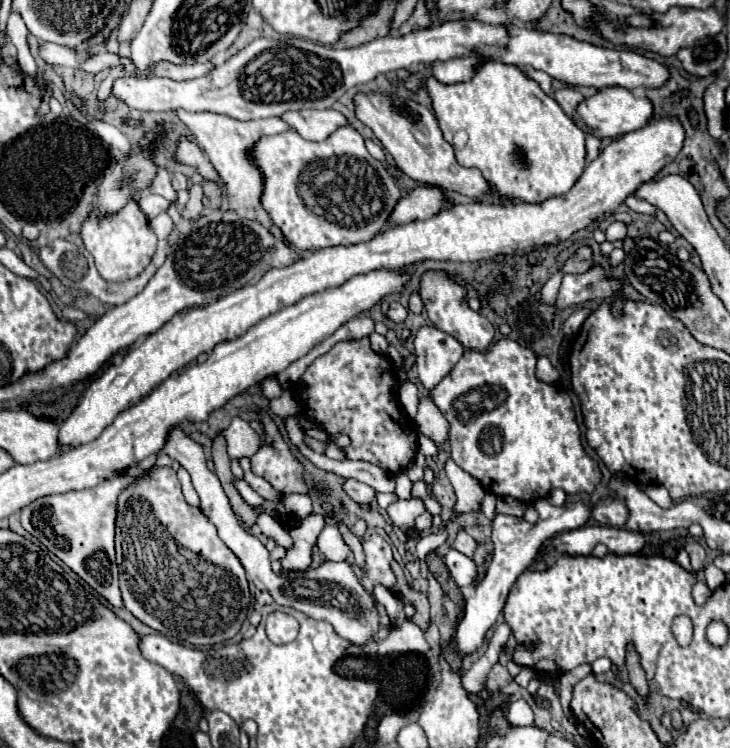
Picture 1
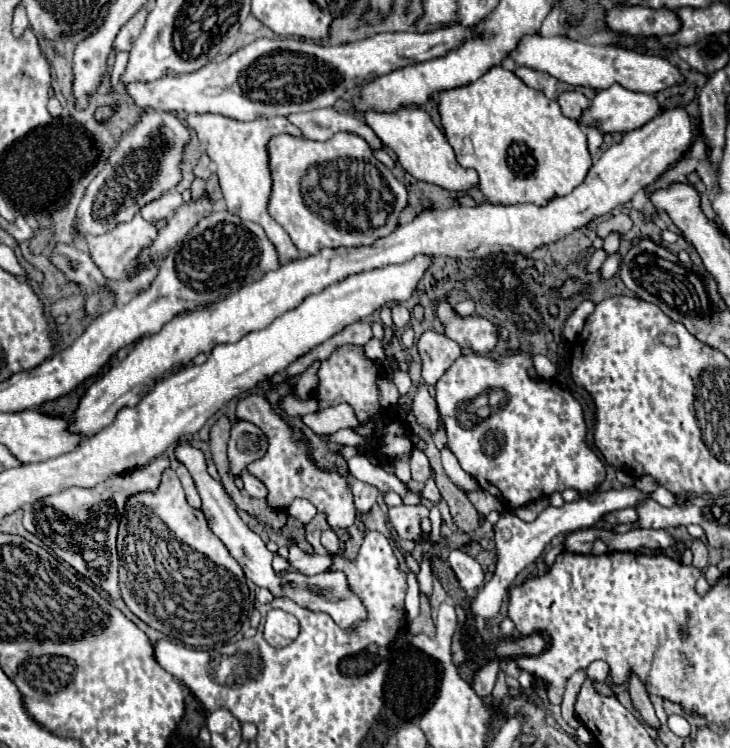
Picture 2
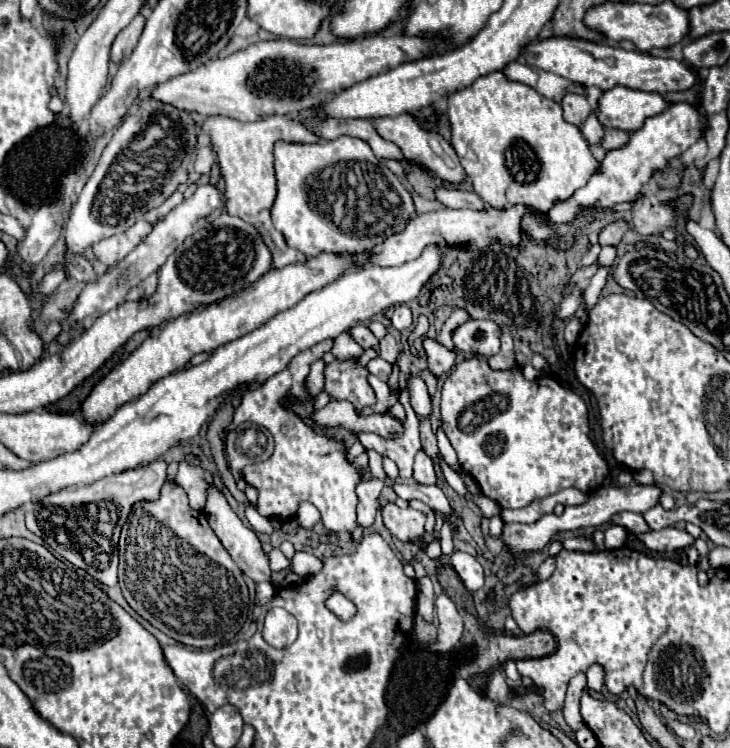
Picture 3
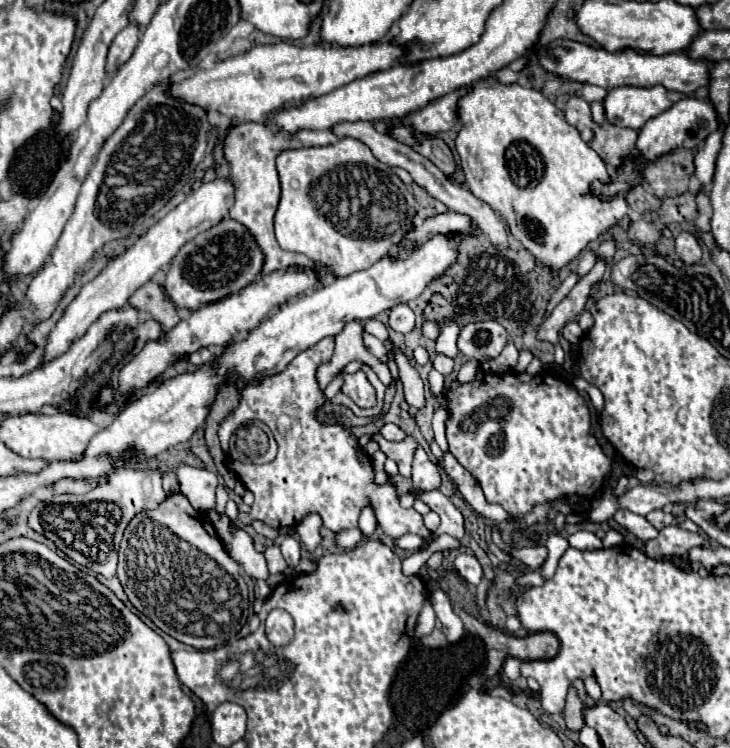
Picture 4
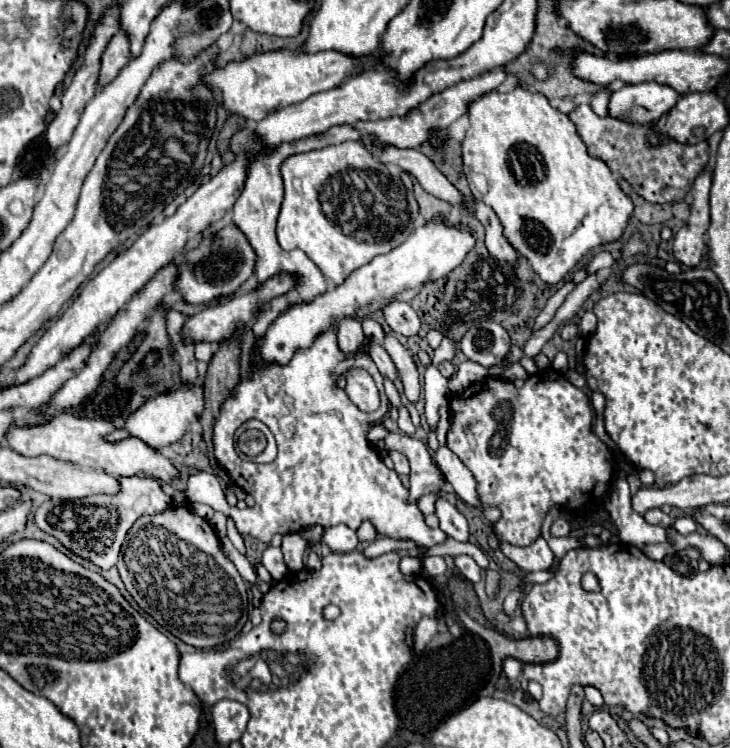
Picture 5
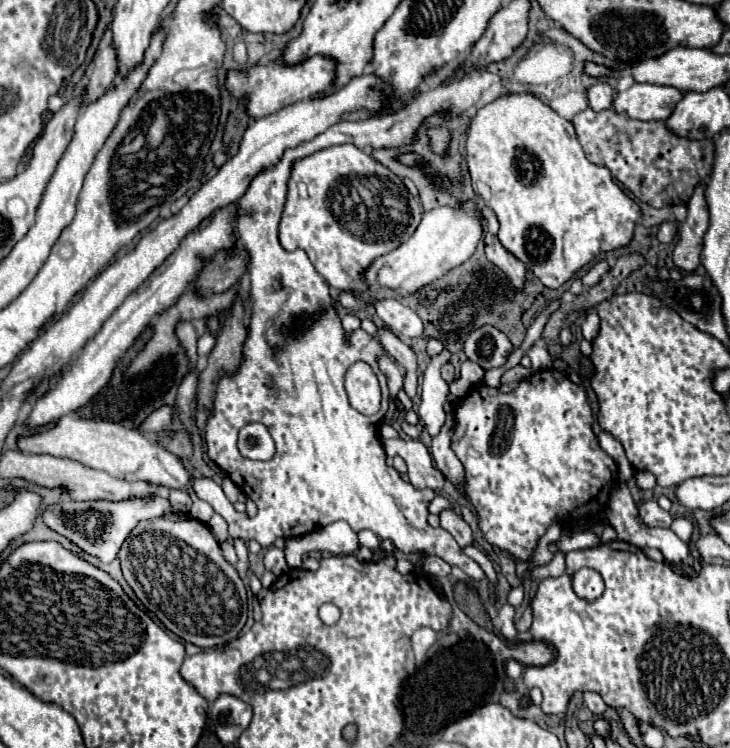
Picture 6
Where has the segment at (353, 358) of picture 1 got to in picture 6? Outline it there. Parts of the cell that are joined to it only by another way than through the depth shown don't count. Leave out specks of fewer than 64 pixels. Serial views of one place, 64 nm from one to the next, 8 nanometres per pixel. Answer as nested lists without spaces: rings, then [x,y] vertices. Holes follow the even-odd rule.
[[[364,362],[354,364],[346,372],[346,392],[350,404],[362,414],[376,414],[380,410],[380,386],[372,368]]]

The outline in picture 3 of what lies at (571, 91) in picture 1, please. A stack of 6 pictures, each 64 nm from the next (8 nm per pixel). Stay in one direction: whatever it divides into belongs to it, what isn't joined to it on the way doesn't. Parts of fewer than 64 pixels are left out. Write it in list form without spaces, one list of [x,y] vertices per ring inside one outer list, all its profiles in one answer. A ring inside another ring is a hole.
[[[566,94],[560,106],[564,110],[564,118],[576,126],[582,126],[590,114],[590,102],[582,94]]]

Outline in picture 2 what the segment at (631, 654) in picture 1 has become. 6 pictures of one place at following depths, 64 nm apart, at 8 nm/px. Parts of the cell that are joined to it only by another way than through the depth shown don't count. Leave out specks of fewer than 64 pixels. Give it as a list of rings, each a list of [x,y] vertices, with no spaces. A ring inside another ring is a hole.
[[[630,674],[628,690],[630,690],[630,696],[632,696],[632,700],[634,700],[634,706],[636,706],[636,710],[642,714],[642,718],[644,718],[650,726],[658,728],[658,718],[656,718],[656,714],[654,714],[650,696],[648,696],[648,692],[646,692],[646,684],[644,684],[636,674]]]

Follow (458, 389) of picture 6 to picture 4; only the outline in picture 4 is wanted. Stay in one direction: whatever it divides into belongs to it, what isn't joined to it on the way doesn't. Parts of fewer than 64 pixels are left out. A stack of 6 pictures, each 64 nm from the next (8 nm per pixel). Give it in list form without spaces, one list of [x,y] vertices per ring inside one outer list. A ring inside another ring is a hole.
[[[464,362],[462,364],[462,368],[458,370],[458,376],[456,376],[456,380],[460,380],[460,382],[464,382],[464,380],[474,380],[476,378],[476,368],[480,368],[480,364],[478,362]]]

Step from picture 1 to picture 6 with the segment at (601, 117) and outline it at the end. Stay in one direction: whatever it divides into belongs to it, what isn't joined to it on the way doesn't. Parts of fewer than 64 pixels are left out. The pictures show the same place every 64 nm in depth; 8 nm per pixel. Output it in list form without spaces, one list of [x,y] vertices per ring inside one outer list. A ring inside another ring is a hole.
[[[634,84],[628,90],[618,92],[614,100],[614,110],[634,120],[666,120],[680,98],[682,92],[672,86]]]

